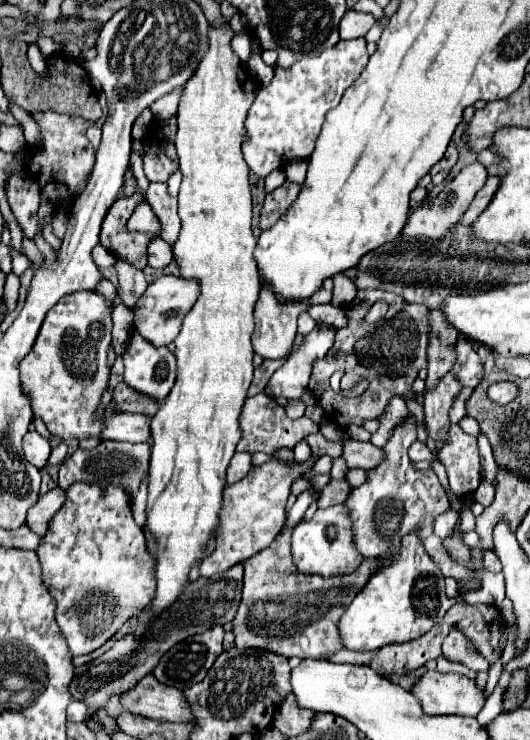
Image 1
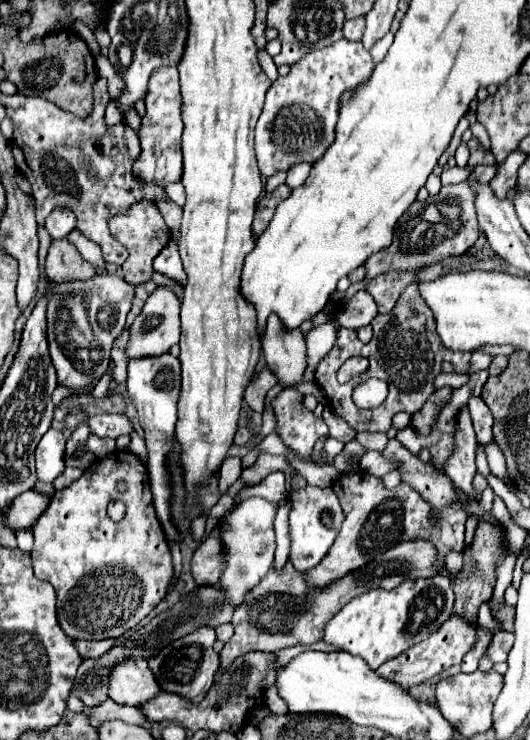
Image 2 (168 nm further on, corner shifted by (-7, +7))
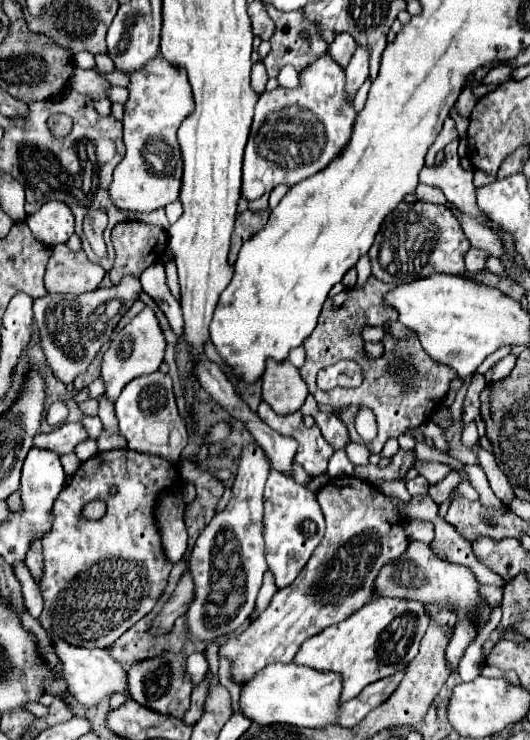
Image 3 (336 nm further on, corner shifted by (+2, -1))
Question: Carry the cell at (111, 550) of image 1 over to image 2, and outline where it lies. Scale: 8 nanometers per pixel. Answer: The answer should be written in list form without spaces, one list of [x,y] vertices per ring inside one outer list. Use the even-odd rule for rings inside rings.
[[[117,450],[107,458],[95,460],[79,480],[55,492],[49,508],[35,522],[31,532],[35,536],[35,546],[31,552],[35,576],[55,588],[59,624],[67,636],[75,640],[105,640],[123,636],[163,600],[173,576],[171,552],[165,532],[155,516],[147,468],[131,452]],[[119,482],[127,484],[127,492],[121,494],[117,490]],[[107,500],[121,500],[127,506],[123,520],[113,522],[107,516]]]

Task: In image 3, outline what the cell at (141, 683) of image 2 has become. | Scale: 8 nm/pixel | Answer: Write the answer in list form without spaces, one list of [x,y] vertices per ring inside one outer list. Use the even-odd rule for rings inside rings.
[[[52,638],[54,644],[54,652],[62,664],[60,668],[60,676],[66,680],[66,688],[70,690],[70,694],[82,702],[84,706],[92,708],[96,706],[102,698],[106,698],[108,694],[118,694],[118,692],[128,692],[126,688],[126,672],[122,670],[122,666],[108,654],[108,650],[88,650],[88,648],[74,648],[62,640]]]

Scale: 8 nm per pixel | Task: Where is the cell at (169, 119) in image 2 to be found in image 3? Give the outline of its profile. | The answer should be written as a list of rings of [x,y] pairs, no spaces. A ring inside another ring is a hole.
[[[156,56],[146,62],[140,70],[130,74],[130,96],[124,104],[124,146],[126,156],[114,168],[112,184],[110,184],[110,202],[120,210],[134,210],[134,212],[152,212],[156,208],[164,208],[166,204],[178,200],[180,186],[182,186],[182,154],[176,138],[176,130],[180,124],[194,112],[192,90],[186,78],[184,68],[174,66],[164,56]]]

